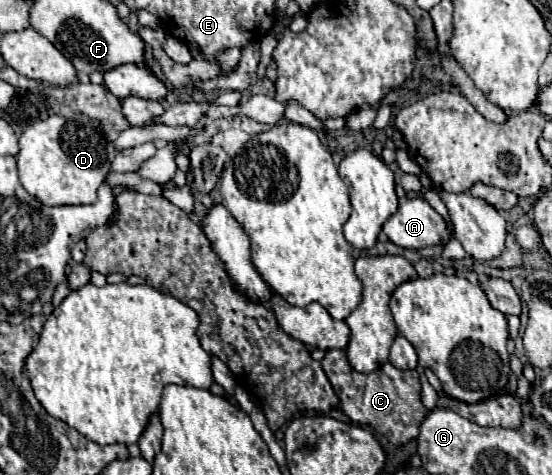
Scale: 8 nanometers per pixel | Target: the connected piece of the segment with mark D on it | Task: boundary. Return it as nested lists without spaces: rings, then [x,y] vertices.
[[[80,114],[74,118],[50,116],[34,122],[20,136],[18,174],[30,196],[44,206],[64,204],[94,204],[96,190],[110,172],[116,148],[96,120]]]

